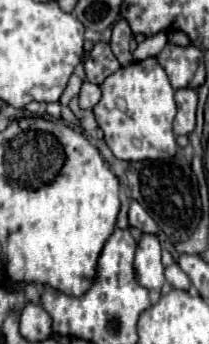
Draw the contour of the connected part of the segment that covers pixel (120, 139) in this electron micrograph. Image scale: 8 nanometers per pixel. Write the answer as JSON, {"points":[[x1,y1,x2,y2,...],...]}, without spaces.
{"points":[[145,58,141,62,133,62,129,66,119,68,111,76,107,76,99,88,101,100,93,108,93,114,115,158,137,162,167,160,177,154,177,142,171,130,177,112,177,104,173,100,175,90,171,88,165,70,155,58]]}

